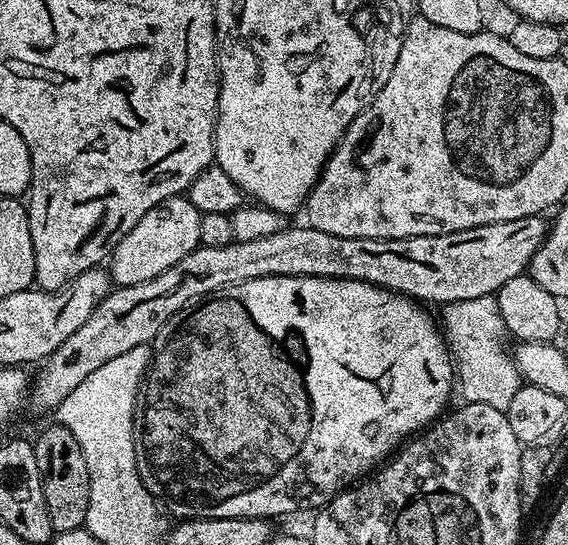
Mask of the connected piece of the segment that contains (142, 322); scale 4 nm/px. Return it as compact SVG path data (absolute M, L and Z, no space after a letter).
M538 215L535 217L528 217L527 219L511 219L503 223L487 223L479 227L471 227L467 231L459 231L458 233L448 233L447 235L431 235L430 237L408 237L407 239L387 239L380 241L379 239L343 239L343 235L327 235L327 231L319 231L318 229L311 229L304 224L280 229L275 235L265 235L263 239L251 239L250 241L235 241L230 245L223 247L207 247L201 245L195 251L191 251L187 255L183 255L183 259L179 259L179 263L175 263L175 267L167 267L167 271L163 271L163 275L155 275L155 279L147 279L147 283L135 283L134 285L122 285L114 288L108 293L104 299L99 303L99 307L95 307L95 311L91 313L91 319L87 319L87 323L83 323L83 327L79 327L79 331L75 331L75 335L71 335L71 339L67 339L67 343L60 345L50 357L45 358L41 369L31 381L31 405L37 409L49 409L55 411L59 407L59 403L63 403L63 399L67 399L67 395L71 395L71 391L75 391L75 387L79 387L79 383L83 383L83 379L87 379L87 375L91 375L91 371L96 371L97 368L103 367L103 363L107 363L107 359L115 359L118 355L124 355L127 351L131 351L131 347L139 347L140 345L149 345L157 337L157 333L167 323L169 317L174 317L177 312L185 305L190 305L192 301L199 301L206 297L209 293L217 293L221 289L226 289L232 285L238 285L244 281L251 279L259 279L260 277L338 277L339 279L351 279L352 281L370 281L373 285L378 285L380 289L391 289L394 293L404 293L406 297L416 299L421 303L429 303L425 301L441 301L440 303L448 303L451 301L462 301L463 299L479 299L480 297L487 297L496 294L497 290L503 287L503 283L507 283L507 279L515 279L522 276L528 270L531 259L539 251L539 247L545 241L545 237L549 234L550 222L544 221L544 216Z

